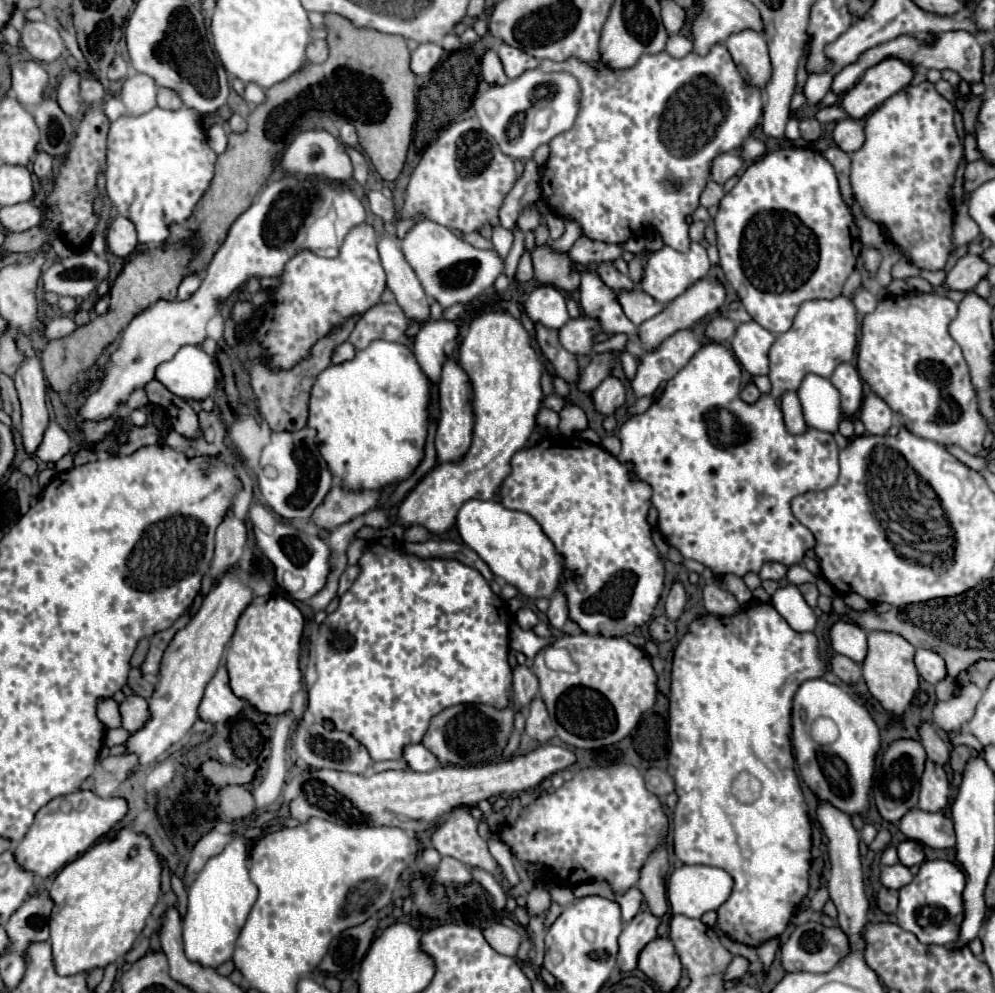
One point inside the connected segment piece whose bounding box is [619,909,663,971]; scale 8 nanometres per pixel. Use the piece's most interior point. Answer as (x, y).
(643, 928)

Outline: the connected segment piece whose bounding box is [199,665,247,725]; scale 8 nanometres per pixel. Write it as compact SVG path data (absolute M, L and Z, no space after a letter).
M221 665L215 677L209 681L199 705L199 719L211 725L227 723L245 709L245 701L235 697L227 683L227 669Z

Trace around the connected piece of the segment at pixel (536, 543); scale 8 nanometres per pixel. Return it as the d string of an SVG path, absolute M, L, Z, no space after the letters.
M471 499L459 509L455 527L461 539L491 567L491 571L515 585L523 595L537 599L551 597L557 591L563 575L563 559L531 515L511 511L497 501Z

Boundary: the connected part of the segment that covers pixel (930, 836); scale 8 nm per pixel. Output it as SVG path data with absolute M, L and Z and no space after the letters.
M913 809L901 817L901 823L897 823L897 827L905 837L927 847L935 845L935 849L947 849L955 845L953 823L943 813Z

